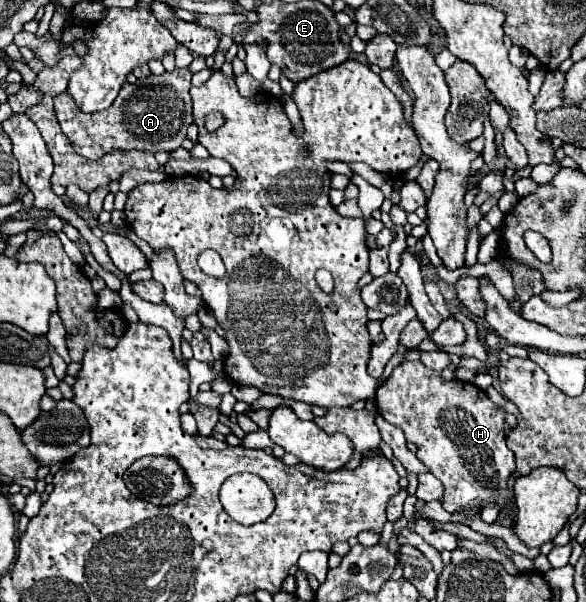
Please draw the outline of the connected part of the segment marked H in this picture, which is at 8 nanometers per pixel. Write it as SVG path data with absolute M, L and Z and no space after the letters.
M405 361L377 389L375 405L385 421L403 429L405 439L417 447L419 461L425 463L429 471L445 485L445 511L455 513L461 509L483 509L487 505L497 505L503 511L511 507L515 525L517 509L507 487L509 477L515 473L515 455L505 445L505 411L497 409L497 405L491 403L485 391L481 391L473 383L463 383L459 379L445 381L441 373L425 367L421 361Z

